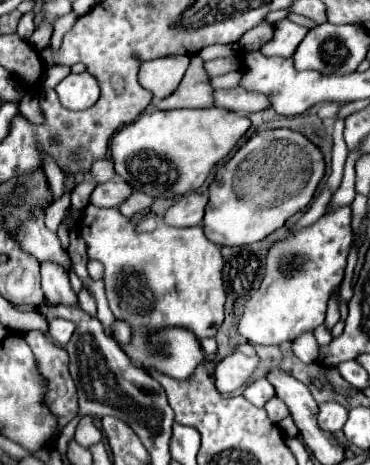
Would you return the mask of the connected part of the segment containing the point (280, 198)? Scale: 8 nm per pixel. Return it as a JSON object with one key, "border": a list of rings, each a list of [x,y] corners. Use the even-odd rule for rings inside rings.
{"border":[[[266,129],[266,131],[254,133],[254,135],[234,153],[234,157],[218,171],[216,181],[210,185],[210,201],[208,201],[208,205],[206,205],[206,215],[204,215],[204,233],[206,233],[206,237],[212,239],[212,241],[218,243],[218,245],[248,245],[248,243],[254,243],[254,241],[260,241],[260,239],[268,237],[270,233],[278,231],[292,215],[296,215],[298,211],[304,211],[304,209],[310,205],[310,201],[312,201],[312,197],[314,197],[314,191],[318,189],[318,185],[320,185],[324,173],[326,173],[324,155],[322,155],[322,151],[320,151],[306,135],[302,135],[302,133],[298,133],[298,131],[292,131],[292,129]]]}

